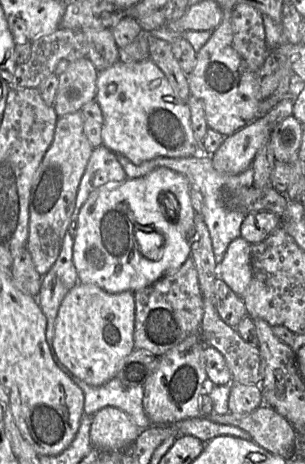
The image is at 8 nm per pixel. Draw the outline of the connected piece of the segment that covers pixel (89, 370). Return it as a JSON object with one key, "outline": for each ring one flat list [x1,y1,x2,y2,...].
{"outline":[[78,282,63,298,55,320,52,347,60,362,91,386,116,377,121,362,134,346,135,300,132,291,109,293,91,283]]}

